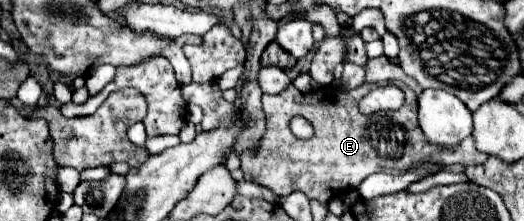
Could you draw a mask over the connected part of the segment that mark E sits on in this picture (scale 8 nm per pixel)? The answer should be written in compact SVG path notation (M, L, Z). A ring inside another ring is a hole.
M391 80L385 84L395 84L405 92L405 104L399 110L391 110L391 112L375 112L375 114L361 114L357 104L359 104L359 88L355 90L339 90L339 88L331 88L331 86L323 86L323 88L315 88L311 92L299 92L293 84L289 84L283 92L279 94L263 94L263 112L267 118L267 130L259 140L259 146L255 146L253 150L245 150L245 154L241 154L241 168L245 174L253 174L255 180L259 184L265 184L267 188L271 188L275 194L279 196L287 196L293 190L301 190L307 194L307 198L317 198L319 202L329 202L333 196L327 196L327 188L329 194L337 194L337 192L349 192L349 190L357 190L359 184L375 172L391 172L391 174L405 174L413 168L419 168L423 164L441 164L441 166L451 166L451 164L463 164L465 168L471 164L483 164L487 160L487 154L479 152L475 148L475 140L473 136L465 138L465 142L461 142L461 146L455 146L453 150L443 148L443 146L433 146L431 142L425 142L425 136L421 134L419 122L417 122L417 96L411 92L411 88L403 82ZM293 116L303 116L307 118L313 128L315 134L311 140L297 140L291 132L289 132L289 120Z

